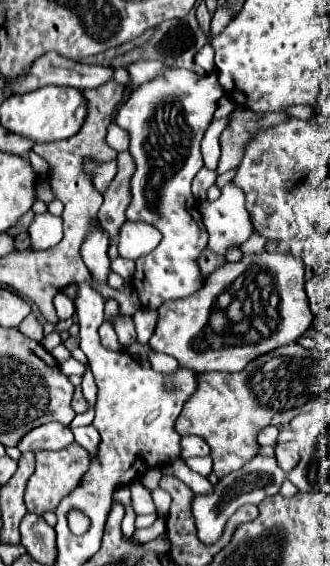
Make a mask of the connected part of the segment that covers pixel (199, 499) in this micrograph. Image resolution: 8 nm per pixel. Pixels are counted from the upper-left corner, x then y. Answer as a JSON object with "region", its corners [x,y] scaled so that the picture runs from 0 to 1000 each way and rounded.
{"region":[[[782,802],[758,820],[745,820],[739,827],[715,830],[709,837],[691,837],[685,845],[673,845],[642,876],[588,876],[582,887],[582,905],[594,915],[594,933],[600,933],[600,951],[612,951],[612,958],[642,961],[655,958],[655,951],[673,943],[685,919],[739,890],[788,890],[800,880],[842,873],[855,852],[861,852],[867,837],[855,834],[855,827],[842,823],[830,806],[794,806]]]}

